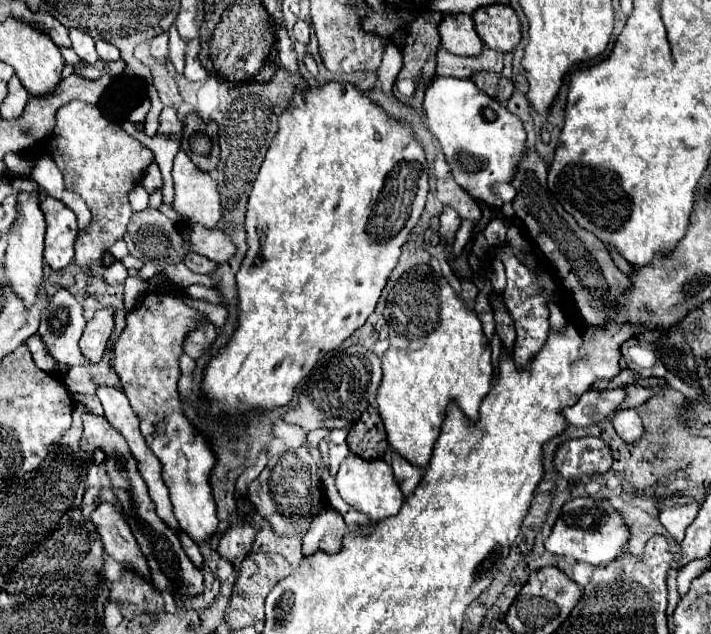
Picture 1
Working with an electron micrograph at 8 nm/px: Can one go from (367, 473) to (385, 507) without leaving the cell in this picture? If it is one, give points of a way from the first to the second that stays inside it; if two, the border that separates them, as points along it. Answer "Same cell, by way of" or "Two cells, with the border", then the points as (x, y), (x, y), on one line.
Same cell, by way of (371, 488), (387, 500)

